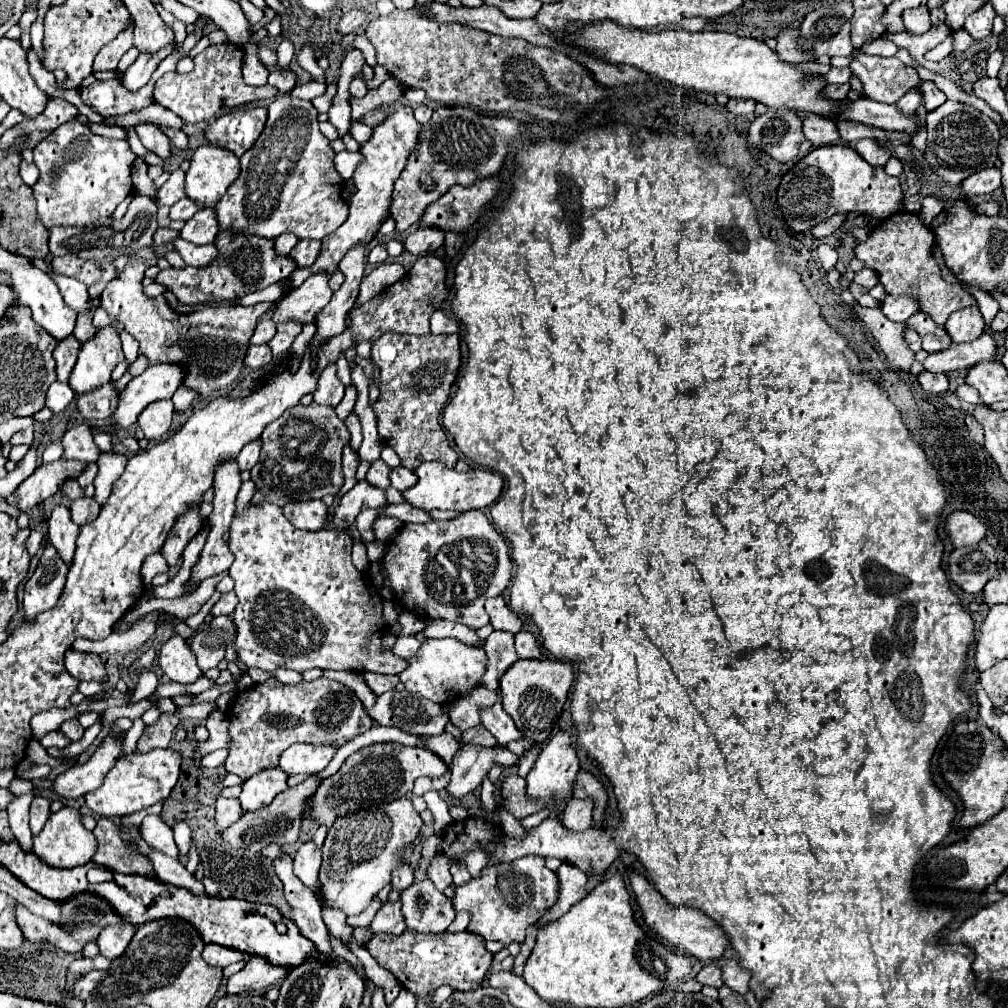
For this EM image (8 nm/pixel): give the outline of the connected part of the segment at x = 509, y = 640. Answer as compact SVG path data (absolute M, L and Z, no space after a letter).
M494 630L484 640L484 650L488 654L488 668L482 678L482 686L498 690L502 672L506 672L506 668L510 668L510 664L518 662L518 654L514 650L514 634Z

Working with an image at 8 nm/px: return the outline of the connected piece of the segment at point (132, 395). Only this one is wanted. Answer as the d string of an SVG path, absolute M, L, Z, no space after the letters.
M158 364L146 368L138 378L132 378L130 384L122 390L118 408L112 414L112 422L118 426L136 426L142 410L164 398L172 398L176 388L182 384L182 368L176 364Z

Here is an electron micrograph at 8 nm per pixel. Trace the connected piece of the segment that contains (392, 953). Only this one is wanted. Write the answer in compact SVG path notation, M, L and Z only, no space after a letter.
M406 930L402 936L374 934L366 948L382 968L390 970L398 982L416 996L424 996L444 984L452 986L454 990L472 990L484 982L494 958L492 952L486 950L482 936L474 936L474 932L446 936L420 934L414 930Z

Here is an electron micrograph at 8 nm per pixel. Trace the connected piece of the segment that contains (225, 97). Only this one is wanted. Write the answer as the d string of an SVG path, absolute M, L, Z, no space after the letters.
M224 42L218 46L208 46L194 58L194 70L190 74L168 72L164 74L154 88L154 102L178 114L186 124L198 124L212 120L230 108L256 102L256 100L274 100L278 90L276 88L256 88L248 86L242 80L242 60L244 50L236 44Z

